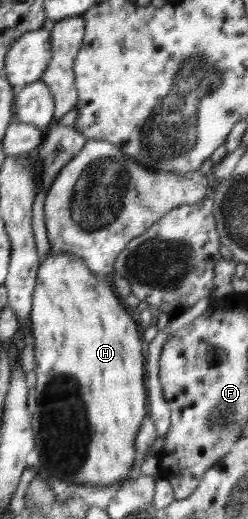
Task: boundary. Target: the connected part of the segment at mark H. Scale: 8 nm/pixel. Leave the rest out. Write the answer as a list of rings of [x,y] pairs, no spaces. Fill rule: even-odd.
[[[52,250],[45,258],[40,259],[37,269],[36,285],[33,289],[31,316],[29,317],[31,334],[35,339],[35,371],[36,383],[33,385],[36,392],[36,411],[31,414],[31,427],[35,446],[38,447],[40,459],[39,473],[46,479],[54,481],[59,487],[66,483],[90,484],[97,487],[112,487],[114,484],[124,483],[130,479],[128,474],[132,466],[138,462],[136,456],[136,437],[142,427],[147,413],[146,395],[148,390],[144,384],[144,355],[142,354],[141,327],[134,312],[130,311],[116,293],[109,277],[100,277],[88,269],[83,259],[72,254],[57,254]]]

